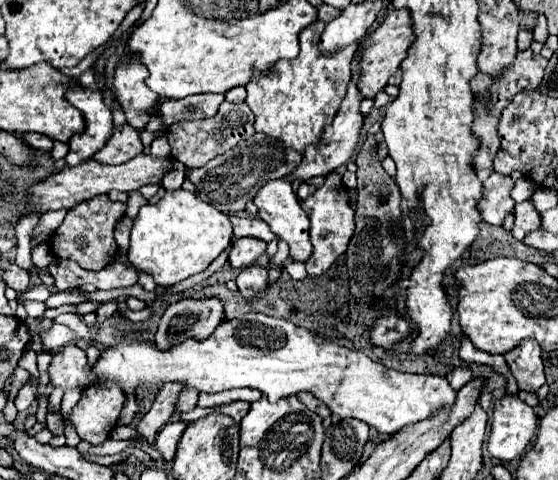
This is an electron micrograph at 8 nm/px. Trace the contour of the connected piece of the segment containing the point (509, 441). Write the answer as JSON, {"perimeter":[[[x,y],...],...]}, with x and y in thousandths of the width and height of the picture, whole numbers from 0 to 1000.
{"perimeter":[[[905,821],[887,838],[880,904],[873,933],[884,954],[901,963],[937,950],[952,908],[959,904],[962,871],[952,846],[944,846],[927,825]]]}

